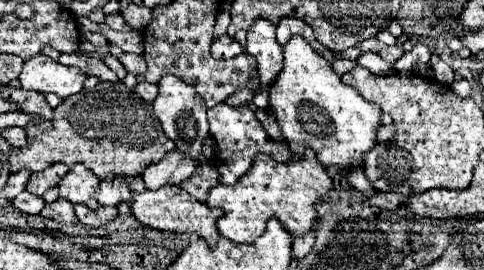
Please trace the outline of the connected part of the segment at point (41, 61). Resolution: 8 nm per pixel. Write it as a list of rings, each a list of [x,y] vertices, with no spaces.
[[[36,54],[30,60],[26,60],[20,74],[20,84],[24,90],[54,92],[64,100],[80,92],[84,80],[86,74],[80,72],[80,68],[58,64],[42,54]]]

